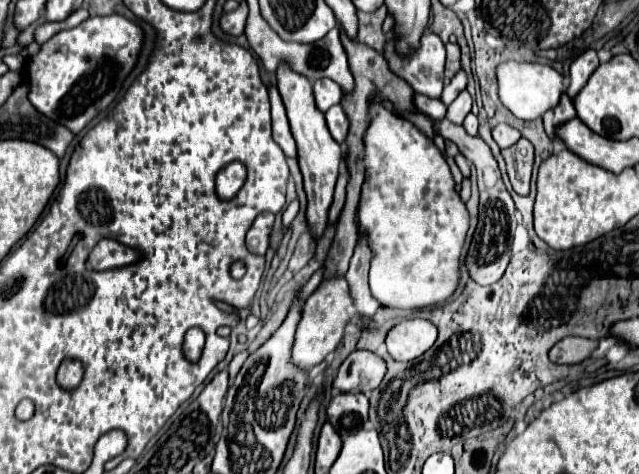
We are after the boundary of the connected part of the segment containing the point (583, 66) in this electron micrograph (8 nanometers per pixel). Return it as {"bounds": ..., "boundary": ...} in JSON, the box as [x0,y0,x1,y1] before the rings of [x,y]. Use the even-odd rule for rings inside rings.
{"bounds":[568,48,600,98],"boundary":[[[588,48],[586,52],[582,52],[582,54],[570,64],[570,78],[572,78],[572,82],[570,82],[570,86],[568,86],[568,96],[570,96],[570,98],[574,98],[574,96],[580,92],[580,88],[588,82],[590,74],[598,68],[598,64],[600,64],[598,54],[596,54],[596,50],[592,50],[592,48]]]}

